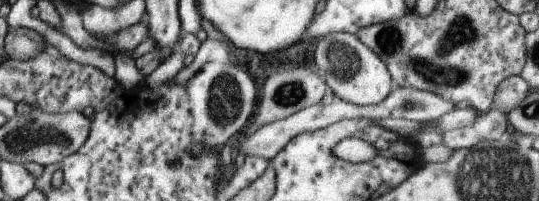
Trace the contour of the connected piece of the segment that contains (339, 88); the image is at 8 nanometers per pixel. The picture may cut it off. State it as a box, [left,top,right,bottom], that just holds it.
[313,33,393,106]

